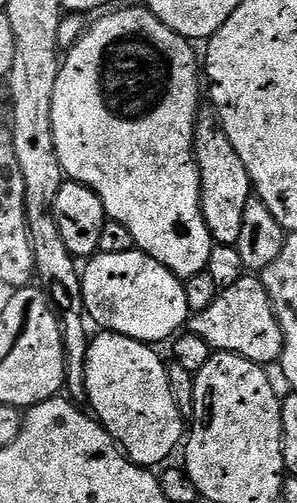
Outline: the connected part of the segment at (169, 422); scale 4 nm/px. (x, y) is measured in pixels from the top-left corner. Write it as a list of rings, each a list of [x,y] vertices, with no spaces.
[[[116,332],[98,335],[91,341],[85,362],[86,403],[127,459],[140,466],[162,465],[185,440],[185,417],[173,402],[167,364],[152,345]]]

